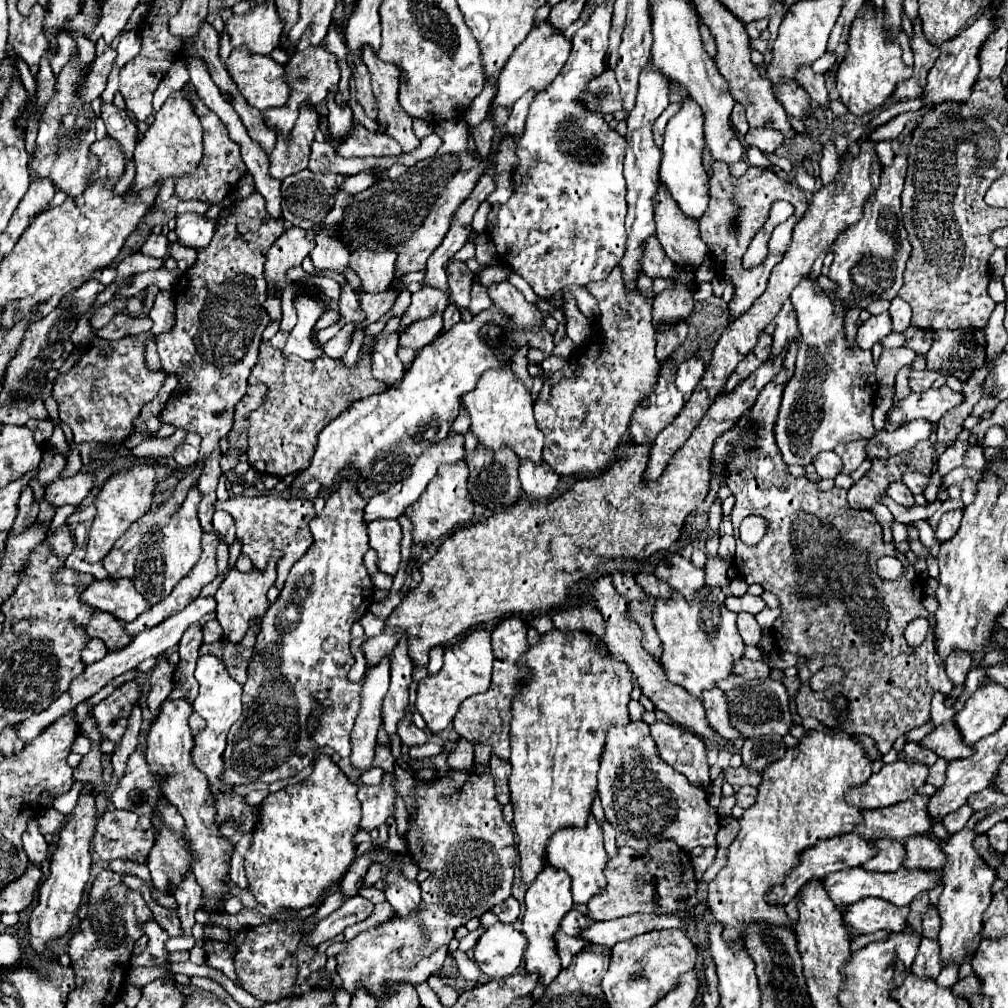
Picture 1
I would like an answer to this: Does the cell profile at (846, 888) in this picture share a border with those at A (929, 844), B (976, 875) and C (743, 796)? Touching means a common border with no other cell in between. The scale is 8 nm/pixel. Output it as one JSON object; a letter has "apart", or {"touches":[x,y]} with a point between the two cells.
{"A":{"touches":[921,870]},"B":{"touches":[941,876]},"C":"apart"}

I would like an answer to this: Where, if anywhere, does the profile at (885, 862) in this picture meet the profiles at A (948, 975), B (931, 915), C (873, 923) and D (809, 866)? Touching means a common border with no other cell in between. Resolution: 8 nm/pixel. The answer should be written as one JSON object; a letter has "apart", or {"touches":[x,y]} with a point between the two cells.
{"A":"apart","B":"apart","C":"apart","D":{"touches":[870,856]}}

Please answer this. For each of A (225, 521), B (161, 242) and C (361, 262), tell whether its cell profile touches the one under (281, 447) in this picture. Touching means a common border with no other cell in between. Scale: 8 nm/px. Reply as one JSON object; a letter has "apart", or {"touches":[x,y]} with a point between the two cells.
{"A":"apart","B":"apart","C":"apart"}

